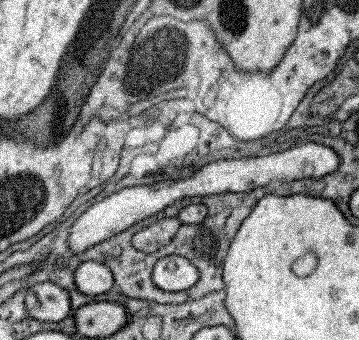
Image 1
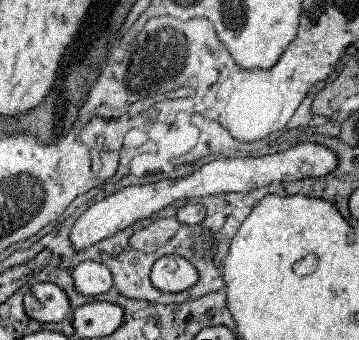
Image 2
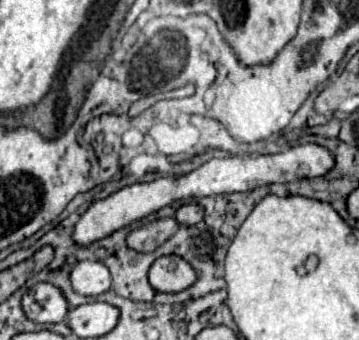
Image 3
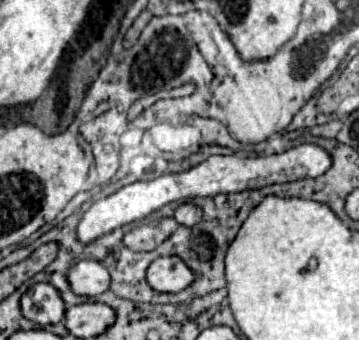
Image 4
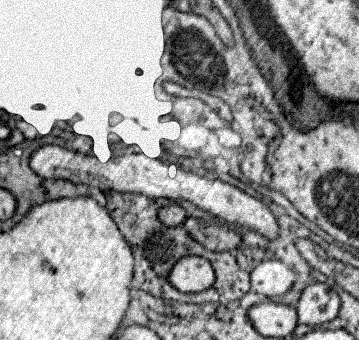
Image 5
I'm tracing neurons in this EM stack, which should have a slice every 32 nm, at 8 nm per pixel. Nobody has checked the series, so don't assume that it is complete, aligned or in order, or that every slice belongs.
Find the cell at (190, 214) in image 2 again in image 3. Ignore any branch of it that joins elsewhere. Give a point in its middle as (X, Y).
(191, 214)

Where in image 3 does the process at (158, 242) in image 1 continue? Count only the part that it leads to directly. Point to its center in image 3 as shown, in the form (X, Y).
(149, 239)

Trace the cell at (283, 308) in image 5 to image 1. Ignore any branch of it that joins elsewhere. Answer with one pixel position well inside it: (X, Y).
(98, 320)

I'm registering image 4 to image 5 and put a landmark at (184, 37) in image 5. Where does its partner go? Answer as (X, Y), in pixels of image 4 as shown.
(174, 37)

